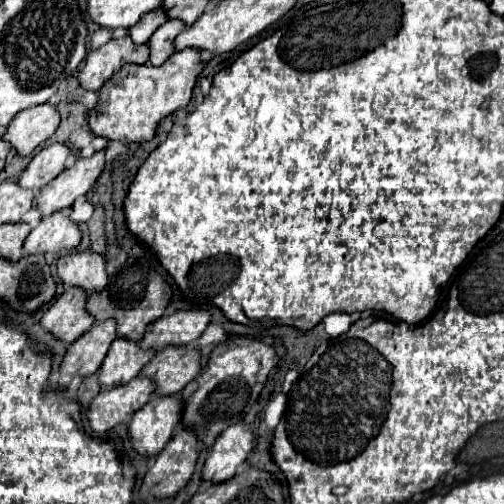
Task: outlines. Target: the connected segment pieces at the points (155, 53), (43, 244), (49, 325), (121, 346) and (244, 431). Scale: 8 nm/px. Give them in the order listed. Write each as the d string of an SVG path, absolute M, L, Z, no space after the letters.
M167 20L155 34L149 38L149 62L153 66L161 66L173 52L173 40L179 32L185 30L181 20Z
M55 212L49 218L43 218L27 236L23 244L25 254L51 254L59 256L77 248L81 232L63 212Z
M69 288L49 306L39 324L57 340L71 344L93 326L93 318L85 310L85 302L87 296L83 290Z
M123 338L113 340L99 370L99 384L111 388L131 382L153 356L155 352L143 350L137 342Z
M237 422L221 432L203 464L201 480L219 484L233 478L251 454L253 438L255 434L243 422Z

